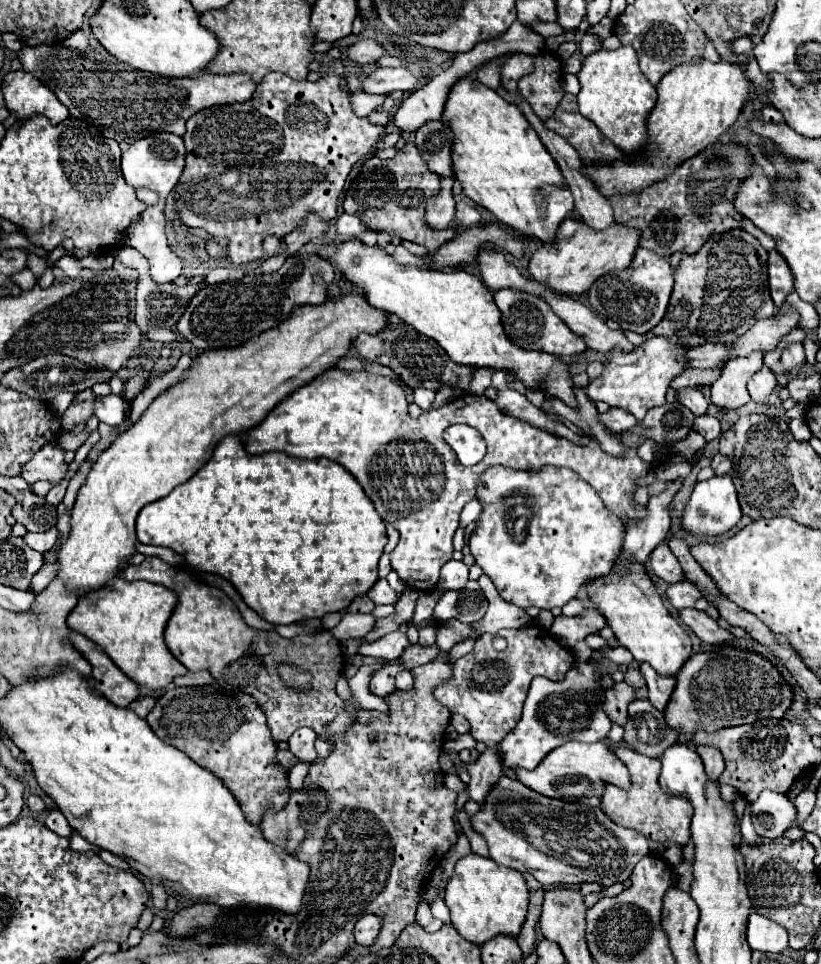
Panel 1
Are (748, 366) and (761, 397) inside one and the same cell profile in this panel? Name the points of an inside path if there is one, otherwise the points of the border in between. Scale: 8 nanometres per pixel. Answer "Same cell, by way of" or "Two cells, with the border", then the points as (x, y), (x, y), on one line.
Two cells, with the border (750, 400), (750, 395), (747, 389), (749, 379), (752, 379), (753, 375), (756, 375), (757, 371), (760, 371), (764, 366)

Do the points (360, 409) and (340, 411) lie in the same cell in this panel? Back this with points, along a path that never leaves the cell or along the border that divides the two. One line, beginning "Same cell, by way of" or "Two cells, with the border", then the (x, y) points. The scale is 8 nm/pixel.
Same cell, by way of (347, 398)

